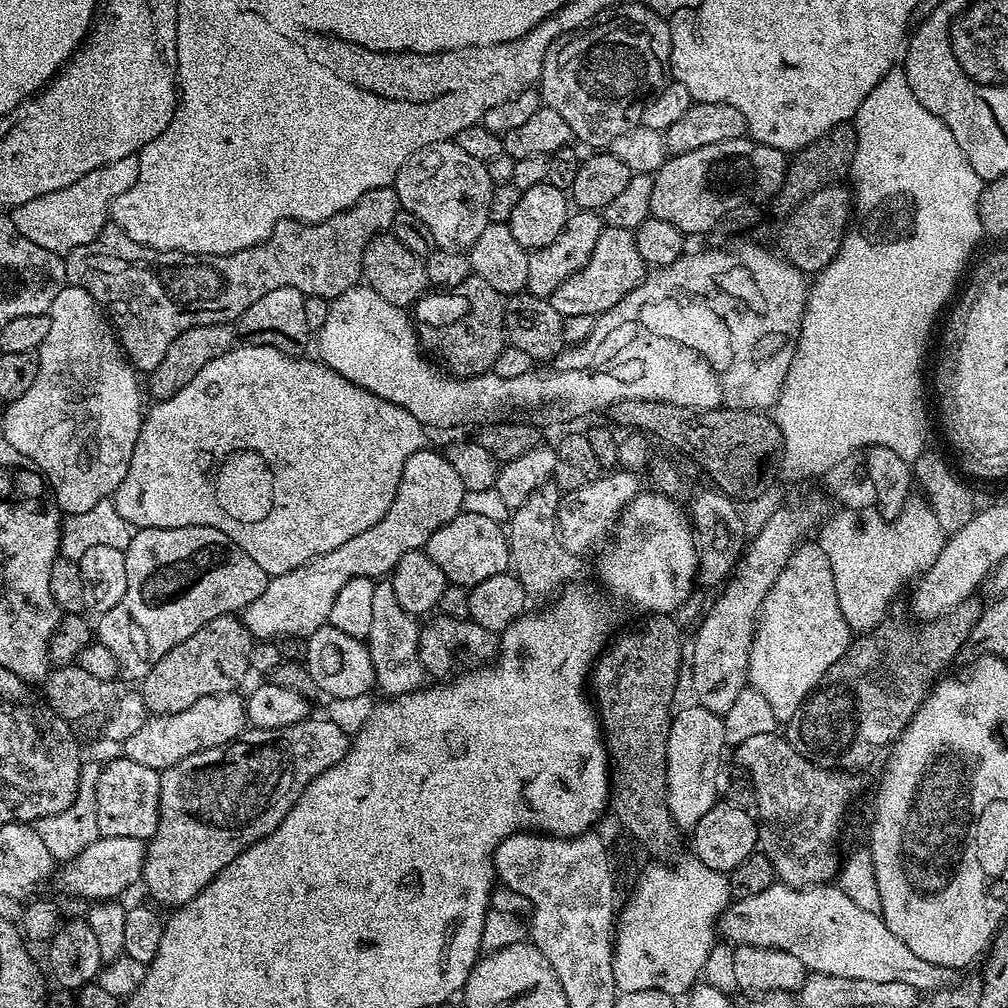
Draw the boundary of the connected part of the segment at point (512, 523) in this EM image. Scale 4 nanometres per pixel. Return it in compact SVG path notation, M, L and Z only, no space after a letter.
M549 478L522 506L511 513L506 524L508 538L508 555L510 568L521 580L527 595L548 596L559 593L567 580L576 580L580 576L581 557L570 554L566 546L562 546L562 534L558 526L558 506L562 490L556 485L555 479Z

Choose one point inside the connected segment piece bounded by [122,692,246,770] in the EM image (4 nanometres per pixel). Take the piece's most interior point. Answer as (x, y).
(215, 720)

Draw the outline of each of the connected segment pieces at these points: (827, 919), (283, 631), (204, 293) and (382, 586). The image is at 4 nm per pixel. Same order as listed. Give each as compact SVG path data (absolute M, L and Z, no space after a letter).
M777 882L762 890L762 894L754 894L745 900L733 899L719 919L718 932L733 946L777 948L786 954L794 954L794 958L798 958L804 969L812 974L830 974L866 982L906 982L906 986L914 986L920 994L931 994L953 983L953 969L926 962L926 958L918 958L918 954L914 954L914 950L910 950L902 938L894 938L894 934L890 934L883 916L862 910L862 906L846 898L844 891L832 882L810 885L808 888L791 888Z
M425 446L406 458L390 510L386 510L386 514L374 522L370 530L354 534L354 538L350 538L350 542L342 542L338 550L330 550L330 554L322 554L298 566L298 570L269 579L266 590L262 590L254 602L242 609L244 625L253 638L276 642L280 640L279 636L307 638L314 634L314 630L329 623L338 590L342 590L350 578L384 578L395 573L396 563L402 554L421 551L438 526L446 526L446 522L462 511L465 490L462 478L458 478L458 470L450 466L447 455L440 453L439 456L430 449Z
M395 187L375 188L366 194L362 194L362 198L358 198L358 202L354 202L349 208L343 208L337 216L331 216L317 224L305 224L298 220L283 220L282 222L278 222L264 243L256 244L253 248L247 248L246 250L238 250L233 256L191 256L185 252L167 252L166 250L158 250L157 248L148 248L144 244L134 242L125 232L120 231L119 228L105 226L101 230L98 238L94 238L86 246L78 246L63 257L64 269L68 275L67 283L78 288L85 288L99 302L100 307L104 309L120 341L120 347L124 349L124 355L127 356L129 364L137 370L143 369L143 364L148 364L147 367L153 369L158 366L158 362L162 362L162 358L166 358L166 350L170 350L174 338L178 338L183 332L190 330L194 326L210 326L211 324L239 321L242 313L251 304L258 302L258 298L262 298L262 294L270 294L270 290L278 290L282 286L290 286L299 290L305 298L312 298L312 296L329 296L329 298L335 298L343 294L346 290L357 287L361 283L364 270L362 266L362 254L368 249L368 244L375 236L387 233L391 229L388 227L395 222L396 212L399 213L400 211L401 206L398 202L398 194L396 193Z
M377 583L374 590L374 618L370 622L370 634L366 637L366 643L372 659L372 669L376 671L375 687L380 687L385 692L385 697L415 692L425 683L426 673L420 665L418 650L421 627L421 621L417 617L402 610L391 583Z

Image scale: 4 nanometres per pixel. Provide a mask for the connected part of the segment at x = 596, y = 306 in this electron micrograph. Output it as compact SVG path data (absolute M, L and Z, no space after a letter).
M604 226L598 234L598 242L594 245L590 260L570 278L566 278L566 282L562 282L562 286L558 286L558 290L554 290L554 294L547 299L562 317L574 314L598 317L618 306L618 302L622 302L630 290L640 285L645 275L646 265L642 254L638 254L635 235L621 228Z

